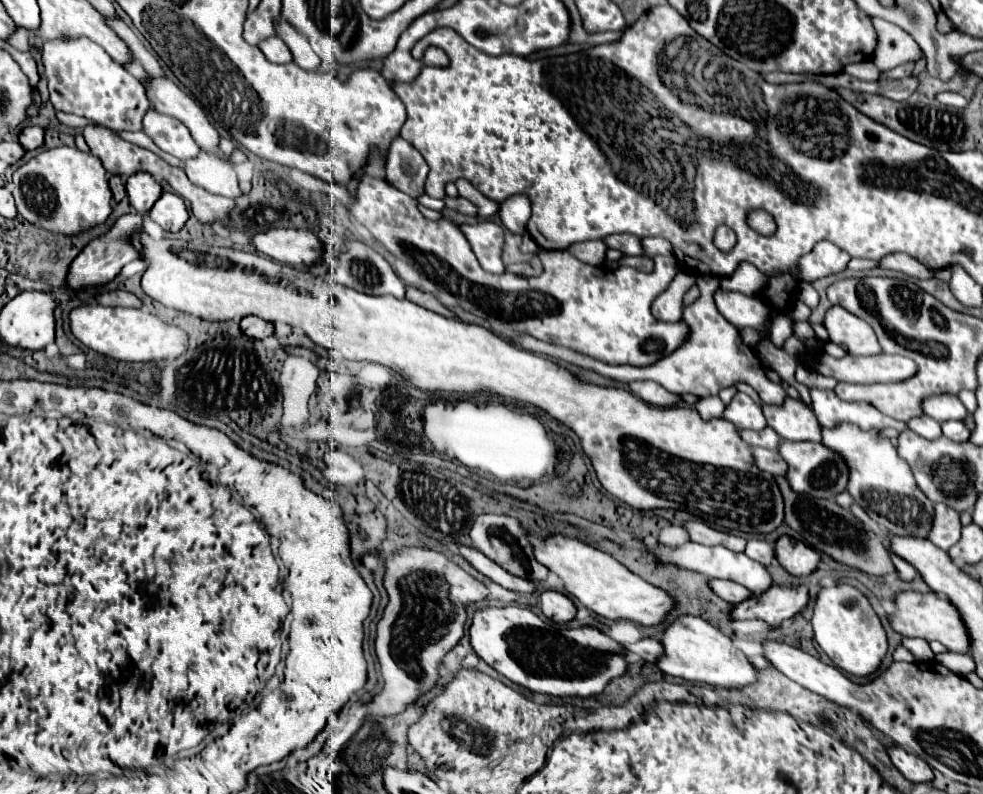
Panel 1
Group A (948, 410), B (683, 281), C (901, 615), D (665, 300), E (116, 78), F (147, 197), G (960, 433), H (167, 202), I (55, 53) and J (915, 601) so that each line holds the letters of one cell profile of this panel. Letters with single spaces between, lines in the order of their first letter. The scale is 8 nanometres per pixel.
A
B D
C J
E I
F
G
H

